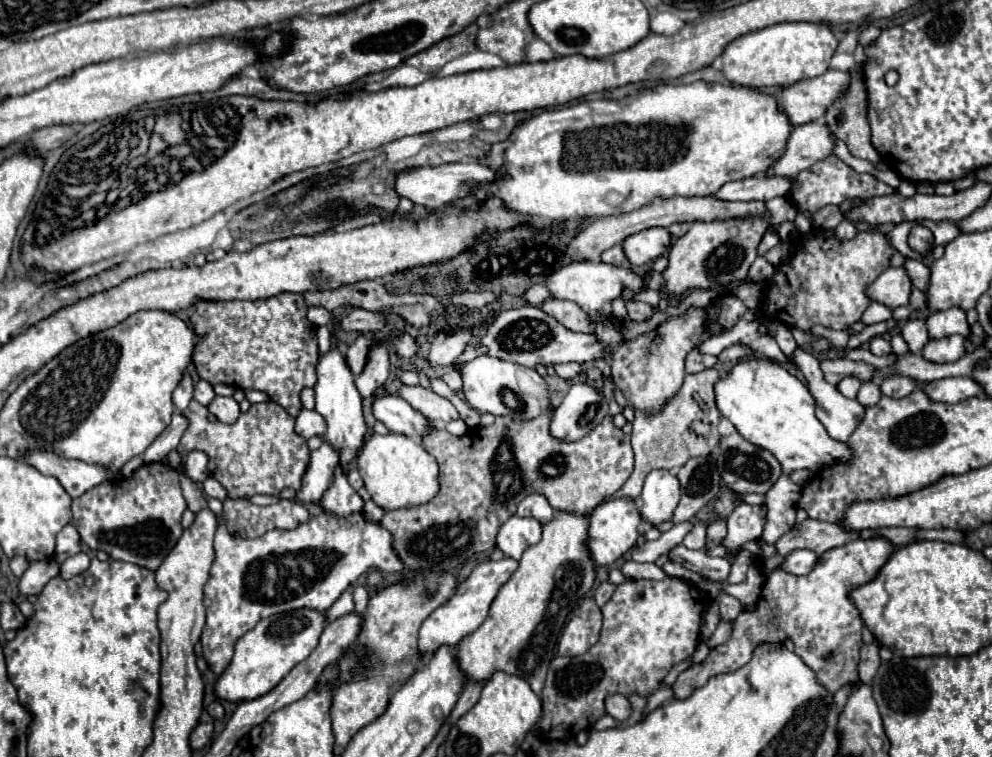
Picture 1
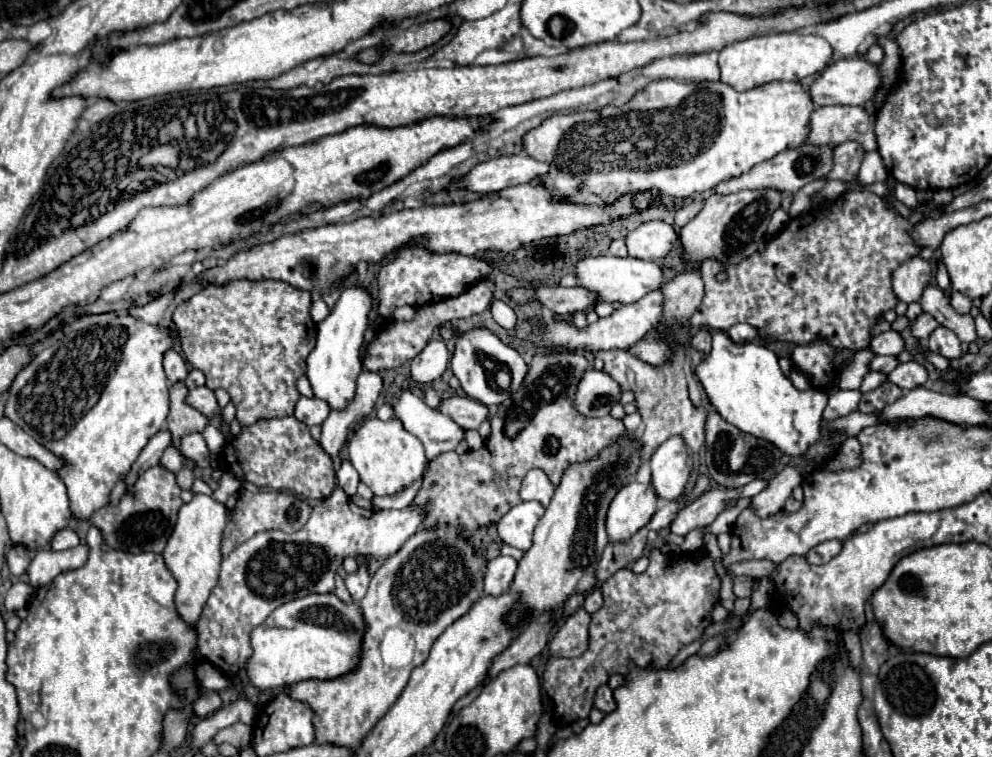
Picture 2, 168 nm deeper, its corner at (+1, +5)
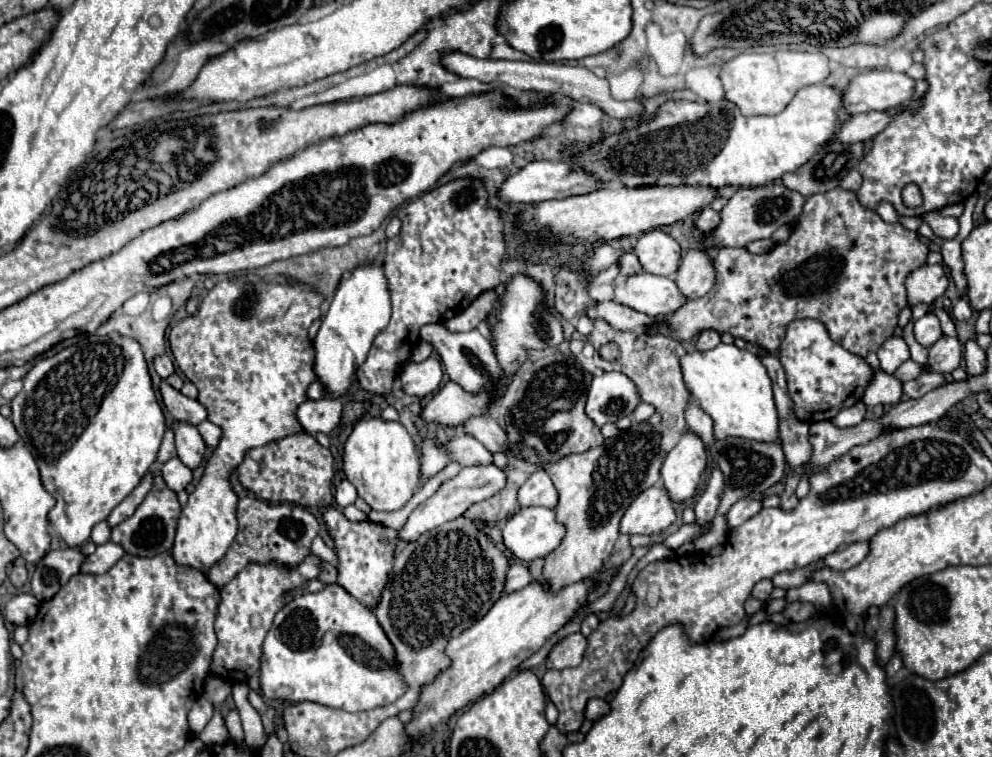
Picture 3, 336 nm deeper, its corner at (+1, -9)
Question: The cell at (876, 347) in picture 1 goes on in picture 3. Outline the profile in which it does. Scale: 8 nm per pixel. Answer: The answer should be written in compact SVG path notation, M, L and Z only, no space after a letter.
M891 336L877 350L877 356L881 362L881 370L893 374L905 360L909 360L909 348L901 336Z

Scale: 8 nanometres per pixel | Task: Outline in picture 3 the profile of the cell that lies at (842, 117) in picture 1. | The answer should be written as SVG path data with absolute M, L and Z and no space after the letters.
M851 170L843 180L841 180L841 188L843 190L851 190L851 192L857 192L859 190L859 184L861 184L861 176L857 170Z

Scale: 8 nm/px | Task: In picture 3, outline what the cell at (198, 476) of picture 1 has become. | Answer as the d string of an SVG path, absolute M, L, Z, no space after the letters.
M175 422L173 432L179 460L189 468L197 468L205 456L205 442L199 430L189 422Z

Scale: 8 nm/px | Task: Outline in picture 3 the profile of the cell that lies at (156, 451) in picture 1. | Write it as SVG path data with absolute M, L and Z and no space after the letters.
M149 472L149 474L139 482L139 486L137 486L121 504L117 504L117 506L113 508L113 512L107 516L109 528L113 528L113 526L121 524L125 518L133 516L133 512L137 510L137 506L145 500L147 492L151 490L151 484L153 484L153 480L151 480L151 472Z

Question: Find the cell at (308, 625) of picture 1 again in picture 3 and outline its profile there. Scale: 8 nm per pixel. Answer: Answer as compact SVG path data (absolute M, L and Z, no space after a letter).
M339 584L299 596L277 612L263 644L261 688L269 700L309 700L347 712L387 706L407 692L395 648L377 616Z

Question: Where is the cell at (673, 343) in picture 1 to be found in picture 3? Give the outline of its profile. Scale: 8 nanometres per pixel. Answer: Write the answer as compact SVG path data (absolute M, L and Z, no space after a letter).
M689 250L675 274L679 290L689 298L705 296L715 284L715 264L705 250Z

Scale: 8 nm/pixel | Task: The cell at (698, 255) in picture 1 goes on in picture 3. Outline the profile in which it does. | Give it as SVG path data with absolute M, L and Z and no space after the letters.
M767 184L767 186L757 186L757 188L739 188L727 202L727 206L721 210L721 224L711 232L705 240L707 246L737 246L745 248L753 240L769 238L779 226L783 224L793 224L795 218L801 214L805 204L805 198L795 192L785 188L783 184Z

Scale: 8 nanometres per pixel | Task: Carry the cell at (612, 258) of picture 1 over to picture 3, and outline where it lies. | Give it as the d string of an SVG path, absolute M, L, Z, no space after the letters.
M625 254L619 262L621 262L621 274L625 274L625 276L633 276L633 274L643 272L643 268L641 268L641 264L639 264L635 254Z

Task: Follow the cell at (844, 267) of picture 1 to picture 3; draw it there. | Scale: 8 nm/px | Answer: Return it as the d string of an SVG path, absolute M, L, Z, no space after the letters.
M833 188L829 192L813 194L811 198L807 198L789 240L777 244L767 254L749 254L745 248L723 246L715 258L715 286L707 296L687 302L683 308L669 314L667 320L675 320L675 324L679 324L679 332L667 334L677 340L691 340L703 328L713 328L719 334L729 332L735 338L739 336L775 354L789 322L797 318L815 318L827 326L831 338L847 352L867 356L867 352L877 350L889 336L893 336L897 316L907 304L905 278L915 268L923 266L925 258L925 244L917 232L911 232L901 224L883 222L879 214L867 212L867 208L859 204L853 192Z

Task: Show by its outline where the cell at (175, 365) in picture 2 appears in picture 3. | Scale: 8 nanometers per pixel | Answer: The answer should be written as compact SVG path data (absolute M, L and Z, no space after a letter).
M155 356L155 358L153 358L153 368L155 368L155 372L157 372L161 378L167 378L167 376L171 376L171 374L175 372L173 362L169 360L169 356Z

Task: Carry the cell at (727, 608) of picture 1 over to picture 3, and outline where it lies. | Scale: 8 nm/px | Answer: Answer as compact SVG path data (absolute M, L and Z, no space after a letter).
M761 580L761 582L757 582L757 584L755 584L755 588L753 588L751 596L755 596L755 598L759 598L759 600L767 602L767 600L769 600L769 596L771 596L771 592L773 592L773 582L771 582L771 580Z

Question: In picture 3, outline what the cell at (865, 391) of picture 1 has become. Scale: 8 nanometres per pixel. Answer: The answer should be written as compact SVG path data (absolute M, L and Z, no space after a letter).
M877 370L869 388L863 394L863 402L867 406L877 406L877 404L891 406L897 404L901 396L903 396L903 382L883 370Z

